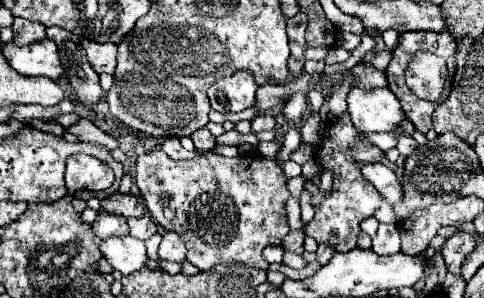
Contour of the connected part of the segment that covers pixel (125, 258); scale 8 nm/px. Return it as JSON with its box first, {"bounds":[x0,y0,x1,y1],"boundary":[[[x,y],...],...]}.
{"bounds":[101,236,147,276],"boundary":[[[111,236],[103,240],[101,254],[113,266],[113,270],[121,272],[123,276],[143,270],[147,260],[145,244],[131,236]]]}

